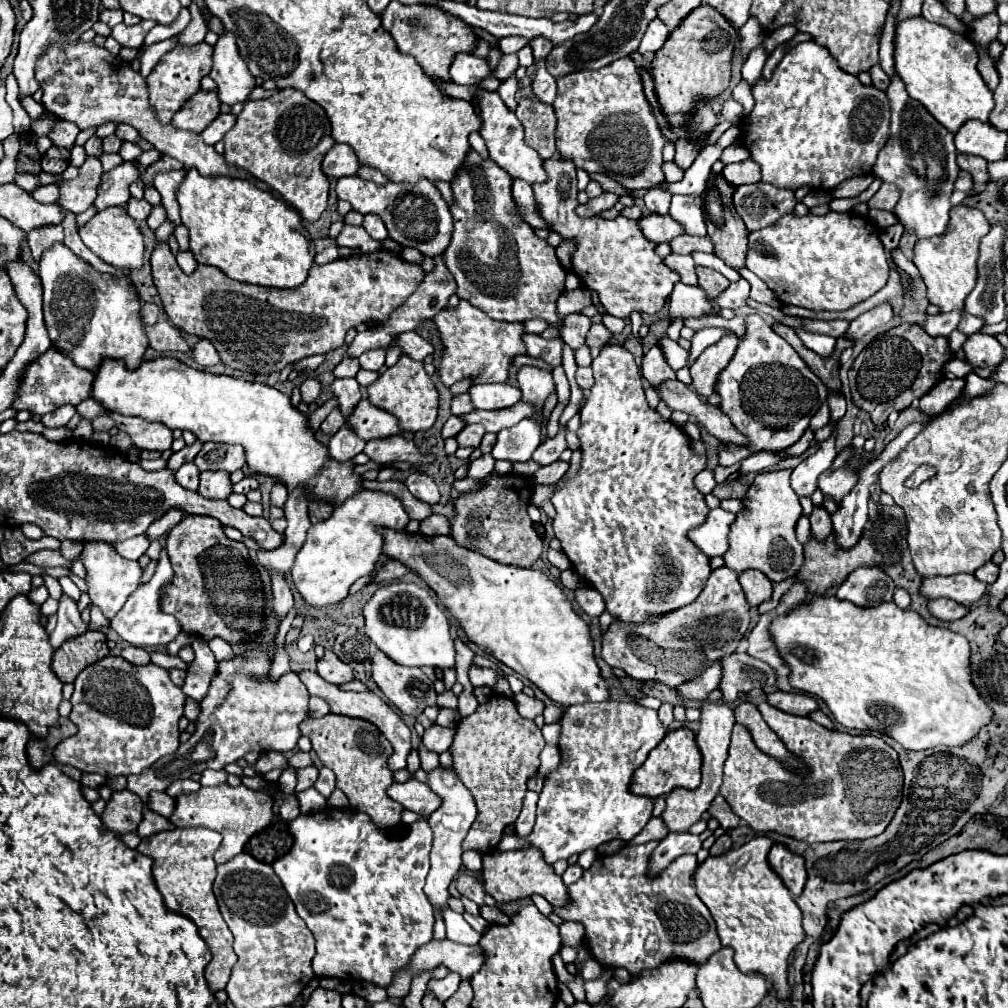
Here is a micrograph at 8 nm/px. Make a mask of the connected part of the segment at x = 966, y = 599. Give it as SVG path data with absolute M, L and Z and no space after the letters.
M950 575L950 577L926 577L920 585L920 595L932 599L952 599L962 605L978 601L986 591L986 583L980 583L974 575Z

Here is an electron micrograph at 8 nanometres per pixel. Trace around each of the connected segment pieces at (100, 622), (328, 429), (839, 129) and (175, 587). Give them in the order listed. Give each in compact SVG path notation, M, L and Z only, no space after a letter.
M88 605L88 609L90 609L90 625L94 625L98 629L104 629L104 627L110 625L110 621L94 605Z
M334 409L334 411L322 421L320 431L326 433L326 435L334 435L342 425L344 425L344 417L342 417L342 413L338 413L338 409Z
M806 41L806 43L798 43L796 47L792 47L790 51L786 51L784 59L774 67L772 71L772 77L766 79L766 77L760 77L754 85L752 85L752 97L754 97L754 109L750 115L746 115L742 119L742 145L748 149L750 153L750 159L756 161L760 165L760 173L762 173L762 181L764 183L770 183L778 189L790 189L790 191L796 191L798 187L808 187L808 189L814 189L814 191L832 191L836 189L842 181L846 179L852 179L852 177L860 177L860 175L868 175L872 173L872 165L878 157L878 151L882 149L882 145L886 143L886 139L890 137L890 131L888 131L888 125L890 125L890 103L886 101L886 93L872 87L872 85L862 85L858 81L858 77L842 71L834 57L830 55L830 51L822 45L818 45L816 41Z
M184 515L184 519L166 533L166 551L174 569L174 581L166 587L160 605L164 613L172 613L178 619L184 631L196 633L206 641L212 637L222 637L228 643L246 641L260 631L260 617L264 607L260 575L256 571L252 573L246 545L228 539L224 533L224 525L218 525L218 521L210 517Z

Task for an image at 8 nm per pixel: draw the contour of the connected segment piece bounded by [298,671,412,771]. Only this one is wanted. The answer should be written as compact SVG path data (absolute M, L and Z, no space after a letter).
M300 671L298 673L300 681L306 685L306 689L310 691L310 695L316 695L316 697L322 697L324 701L328 701L330 705L330 711L332 713L338 713L338 715L348 715L348 717L360 717L360 719L368 719L370 723L374 723L382 733L384 737L392 743L394 747L394 753L388 757L388 767L390 771L398 771L398 769L404 769L406 767L406 757L410 753L410 729L406 727L406 723L374 693L354 693L354 691L342 691L340 687L336 685L330 685L328 681L324 681L322 677L318 677L318 673L314 671Z

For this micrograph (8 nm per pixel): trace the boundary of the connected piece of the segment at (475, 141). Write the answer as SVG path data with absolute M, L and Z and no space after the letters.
M472 133L472 135L468 137L468 141L470 141L472 149L478 151L478 155L486 161L486 159L488 159L488 149L486 149L486 143L484 143L484 139L480 137L480 133Z

